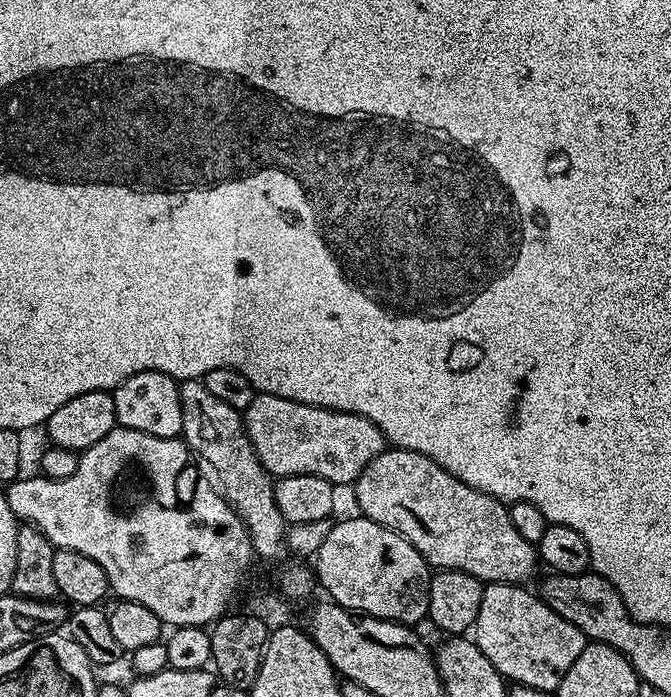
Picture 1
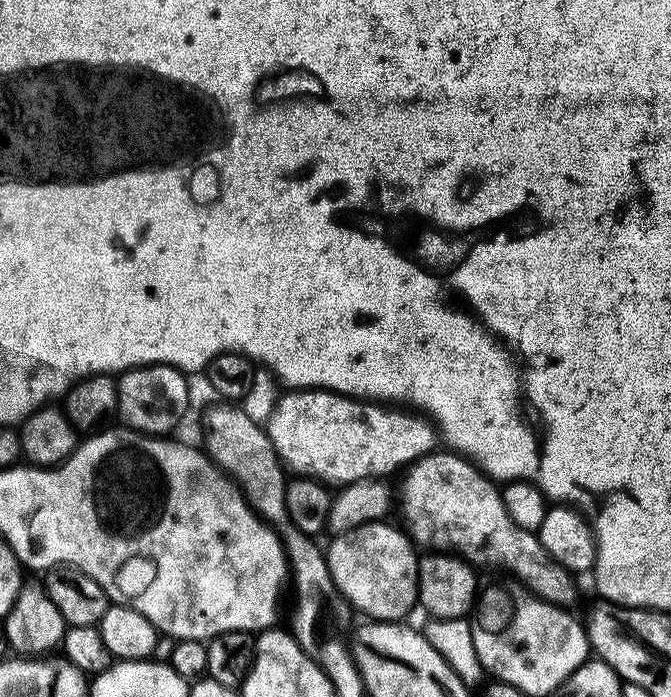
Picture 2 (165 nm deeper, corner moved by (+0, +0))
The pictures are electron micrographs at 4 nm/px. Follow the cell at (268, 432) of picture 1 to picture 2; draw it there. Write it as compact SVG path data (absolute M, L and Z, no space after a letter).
M288 390L285 393L268 416L266 431L281 465L297 477L318 480L328 486L333 486L332 484L343 486L359 480L384 478L380 476L388 476L396 471L399 473L405 466L422 456L427 456L437 447L438 433L423 415L413 414L408 410L383 412L380 409L383 407L379 403L361 403L353 397L342 396L338 392Z

